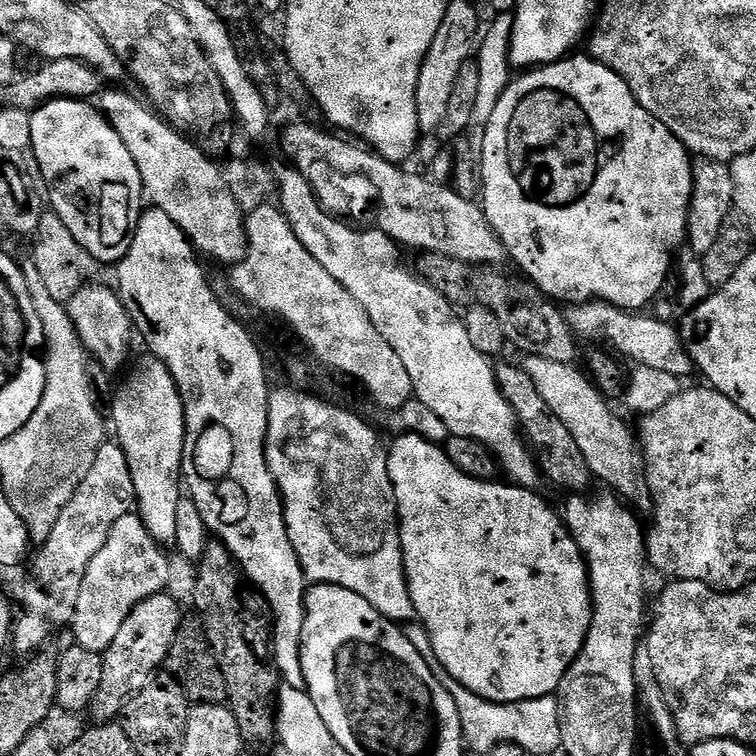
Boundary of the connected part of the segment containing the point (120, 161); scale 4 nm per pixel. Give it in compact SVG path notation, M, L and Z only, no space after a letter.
M48 100L30 115L30 142L32 143L30 156L38 169L39 179L46 189L46 200L51 211L55 212L58 218L62 218L62 222L66 222L66 230L70 230L70 234L74 234L78 246L82 246L97 265L109 264L109 266L115 266L119 264L120 259L130 250L134 230L140 221L142 211L140 200L143 201L145 195L142 186L142 174L138 174L138 166L134 166L134 158L130 158L130 150L126 150L126 145L122 143L122 138L118 138L114 126L109 122L107 116L100 111L95 103L86 100Z

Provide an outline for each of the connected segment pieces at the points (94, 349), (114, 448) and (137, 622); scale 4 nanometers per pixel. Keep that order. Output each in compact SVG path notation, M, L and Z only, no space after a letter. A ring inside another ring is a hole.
M89 282L66 301L66 307L78 332L78 338L84 344L89 357L96 360L108 372L116 372L128 360L128 351L134 340L134 325L130 314L124 309L119 291L107 288L104 284Z
M116 442L101 444L98 454L94 454L94 466L90 466L90 474L82 478L82 486L78 486L74 498L70 498L62 514L58 514L58 522L54 522L50 538L46 538L46 542L35 549L30 560L32 569L29 570L16 600L14 596L11 651L16 651L20 658L27 658L43 649L40 647L63 624L64 627L71 625L84 575L94 554L102 550L114 522L129 515L135 502L134 480L130 478L124 451Z
M161 594L143 600L126 618L126 622L122 622L122 630L118 630L114 642L110 642L110 646L102 653L102 682L90 705L90 712L97 716L97 721L115 721L123 710L124 703L149 683L156 667L159 669L163 665L170 650L170 642L180 629L182 619L182 611L176 605L175 598L168 595Z

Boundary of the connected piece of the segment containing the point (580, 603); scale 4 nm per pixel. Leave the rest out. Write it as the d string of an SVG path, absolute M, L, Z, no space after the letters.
M400 434L388 448L388 469L390 482L396 495L396 512L400 515L400 545L404 551L404 574L408 579L410 598L414 602L419 623L428 632L433 652L442 666L466 690L478 694L484 700L495 704L517 704L551 696L562 682L566 670L571 666L581 646L591 620L591 593L588 591L588 566L584 562L579 546L568 533L561 513L556 512L543 500L539 491L521 488L511 482L493 482L468 476L444 452L439 444L432 444L426 438L411 434Z

